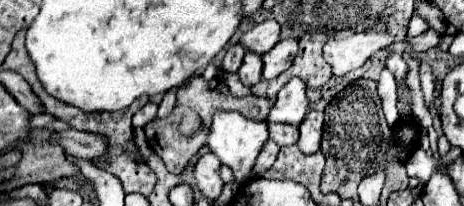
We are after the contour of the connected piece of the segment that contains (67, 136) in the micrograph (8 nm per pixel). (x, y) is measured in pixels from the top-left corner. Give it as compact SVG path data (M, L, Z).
M67 128L63 132L55 133L51 137L53 144L63 146L69 154L77 156L77 158L97 158L101 154L105 154L105 138L101 138L99 134L89 134L89 132L79 132L73 128Z

